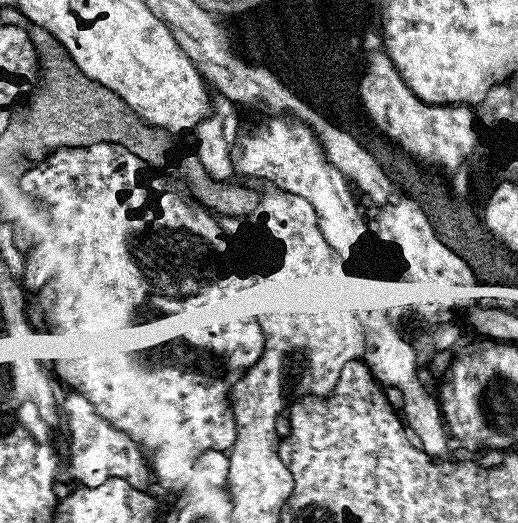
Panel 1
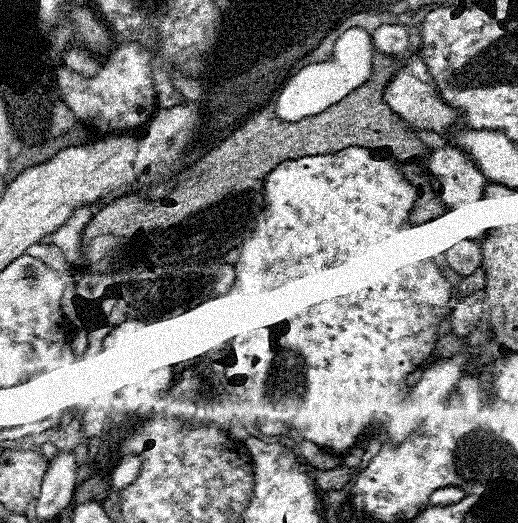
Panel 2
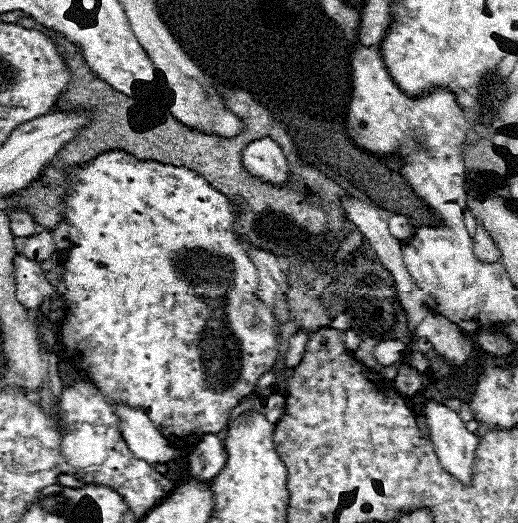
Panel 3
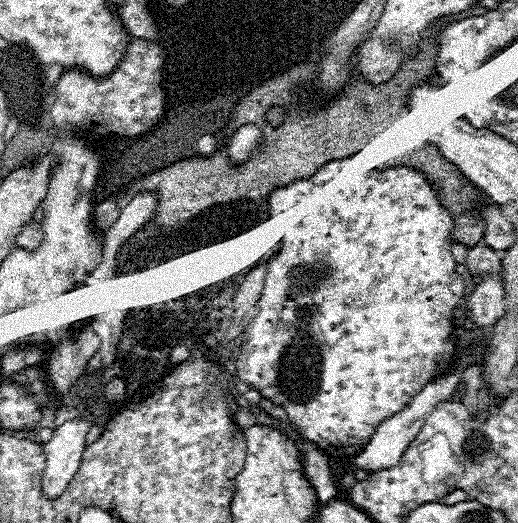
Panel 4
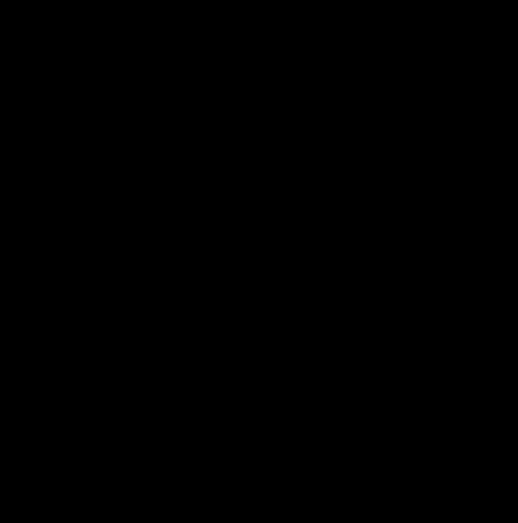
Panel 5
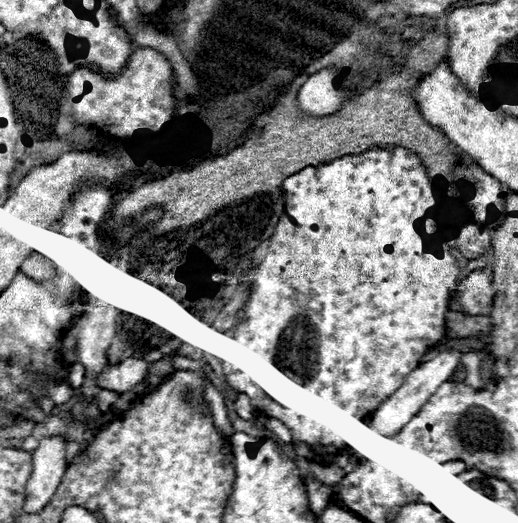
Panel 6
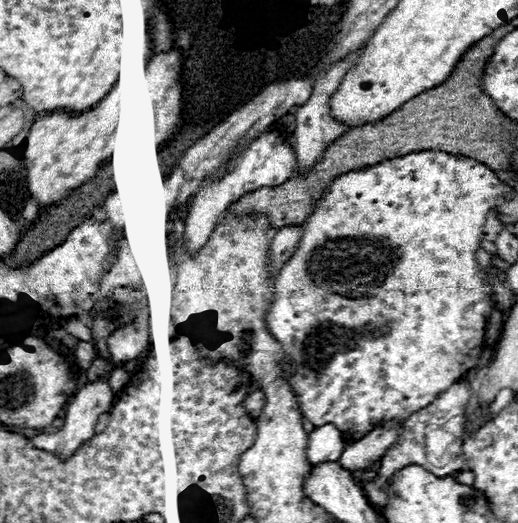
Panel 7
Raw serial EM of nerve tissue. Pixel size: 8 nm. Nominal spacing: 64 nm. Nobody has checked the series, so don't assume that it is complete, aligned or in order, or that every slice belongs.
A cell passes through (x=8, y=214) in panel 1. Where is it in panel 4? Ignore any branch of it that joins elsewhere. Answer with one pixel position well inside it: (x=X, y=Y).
(x=499, y=234)

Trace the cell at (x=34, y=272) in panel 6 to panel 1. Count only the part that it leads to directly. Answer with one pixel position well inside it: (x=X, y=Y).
(x=504, y=215)

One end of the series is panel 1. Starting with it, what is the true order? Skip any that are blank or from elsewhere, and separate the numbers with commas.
1, 7, 3, 4, 6, 2

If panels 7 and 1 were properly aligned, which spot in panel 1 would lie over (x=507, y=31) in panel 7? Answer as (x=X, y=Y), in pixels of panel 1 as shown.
(x=28, y=24)

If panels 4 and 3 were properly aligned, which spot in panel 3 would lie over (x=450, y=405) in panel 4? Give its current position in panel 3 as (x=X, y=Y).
(x=74, y=392)

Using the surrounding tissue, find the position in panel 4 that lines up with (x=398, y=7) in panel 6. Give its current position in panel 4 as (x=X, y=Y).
(x=379, y=14)

